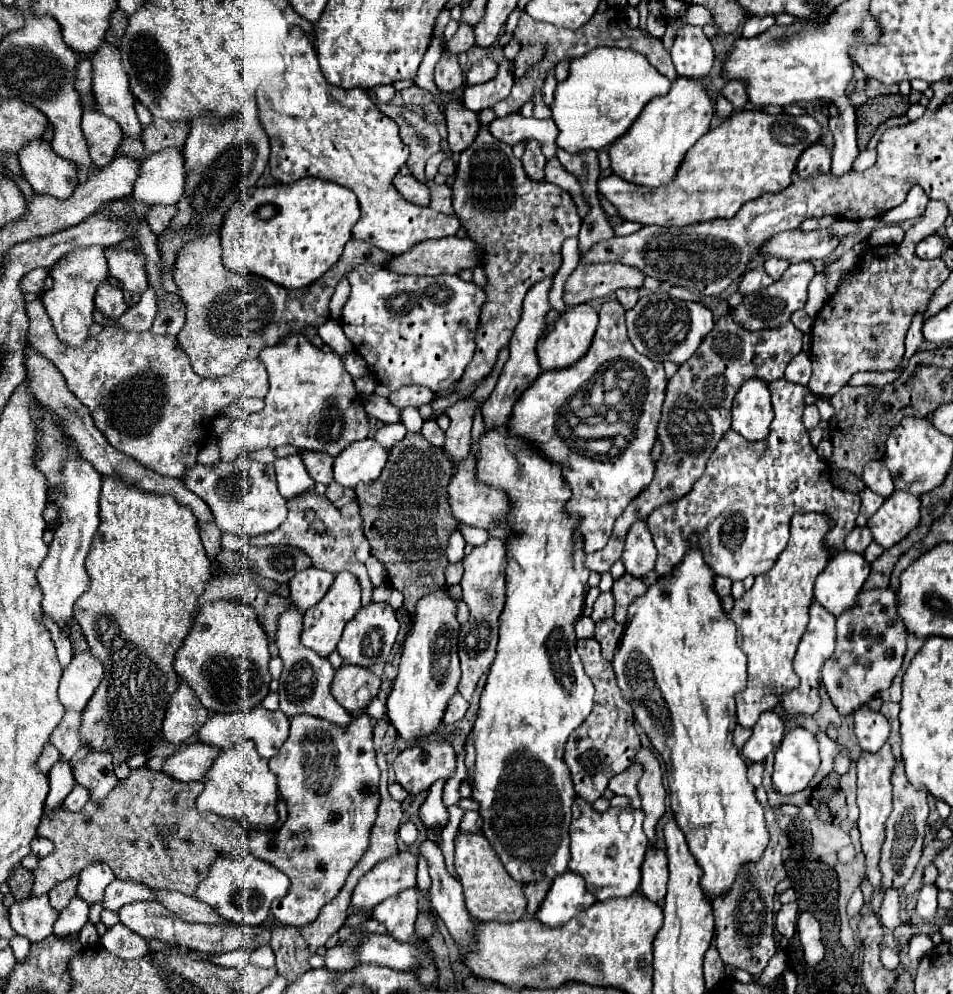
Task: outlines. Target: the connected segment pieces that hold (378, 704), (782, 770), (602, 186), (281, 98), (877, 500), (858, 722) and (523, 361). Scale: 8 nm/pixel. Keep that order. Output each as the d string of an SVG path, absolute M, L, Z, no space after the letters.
M377 696L377 698L371 700L371 704L367 706L365 712L367 712L367 714L373 718L373 722L375 722L375 720L379 720L379 718L385 714L385 702Z
M797 726L791 728L775 752L773 786L779 794L793 794L809 786L821 764L815 736Z
M741 110L735 112L731 118L727 118L723 124L717 128L709 130L693 150L685 156L685 162L677 168L677 174L673 182L659 186L659 188L647 188L647 186L637 186L629 184L617 174L611 174L607 178L601 178L597 182L599 192L617 208L619 216L623 220L633 220L641 222L643 226L647 224L657 224L657 226L687 226L695 222L705 222L713 218L733 218L737 210L749 202L755 200L767 192L781 192L791 184L791 172L795 170L797 158L801 152L817 142L821 138L821 126L809 116L789 116L789 114L779 114L779 116L769 116L761 110Z
M299 26L289 28L283 58L285 58L285 66L287 66L285 74L281 78L275 78L257 88L259 118L271 140L271 158L269 158L271 176L277 182L285 182L285 184L297 182L307 176L315 176L315 178L337 182L337 184L353 190L359 200L359 206L361 206L361 218L353 226L353 238L365 240L389 254L403 254L413 244L423 242L423 240L455 236L459 230L459 220L455 216L445 216L431 208L415 206L415 204L407 202L391 186L391 180L397 174L399 166L407 162L409 150L399 138L397 122L391 120L389 116L385 116L377 108L377 104L371 100L369 92L361 90L361 88L341 90L339 86L329 84L321 74L311 40Z
M865 488L861 494L861 512L859 512L859 518L857 518L857 526L863 526L867 520L869 520L869 516L873 516L877 510L879 510L879 506L883 504L883 496L879 496L879 494L875 494L873 490L869 490L869 488Z
M863 704L853 712L853 720L855 720L855 736L859 738L863 750L877 752L889 738L891 728L887 718L881 712L869 710L867 704Z
M553 276L543 278L541 282L537 282L525 296L523 300L523 314L521 320L513 332L513 338L509 342L509 360L501 370L499 382L495 386L495 390L491 392L491 396L487 398L487 402L483 404L483 420L485 420L485 428L493 428L493 426L503 426L509 416L511 416L511 408L517 402L519 394L537 378L537 374L541 372L541 368L537 366L537 352L535 352L535 344L539 340L539 336L545 330L545 314L551 310L549 308L549 290L553 284Z

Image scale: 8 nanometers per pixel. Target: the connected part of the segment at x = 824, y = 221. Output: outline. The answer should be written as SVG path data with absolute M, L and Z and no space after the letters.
M825 216L825 218L809 218L809 220L805 220L805 222L799 226L799 230L803 230L803 232L819 230L819 228L827 228L831 222L835 222L835 218L831 218L831 216Z

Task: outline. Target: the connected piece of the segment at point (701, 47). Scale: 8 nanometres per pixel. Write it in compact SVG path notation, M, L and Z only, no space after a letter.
M683 26L673 44L673 64L679 76L703 78L713 66L715 54L699 26Z

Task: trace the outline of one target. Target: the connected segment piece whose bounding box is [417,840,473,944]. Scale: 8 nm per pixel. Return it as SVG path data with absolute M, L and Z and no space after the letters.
M421 842L417 848L417 856L425 858L429 864L429 876L431 876L431 904L433 910L439 914L439 918L445 922L449 934L457 940L467 944L473 920L469 918L469 912L463 902L463 890L461 884L449 874L445 866L443 852L435 842Z

